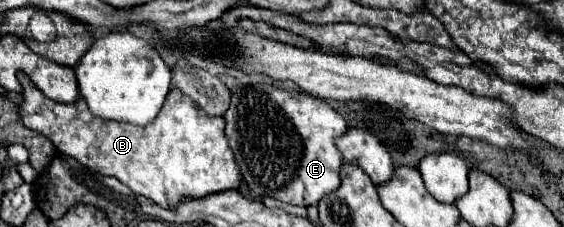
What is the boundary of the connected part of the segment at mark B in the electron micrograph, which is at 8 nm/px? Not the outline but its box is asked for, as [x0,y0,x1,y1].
[19,73,241,209]

